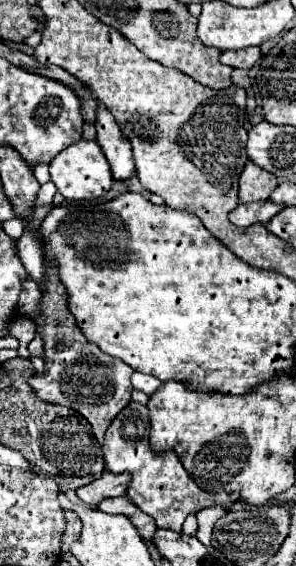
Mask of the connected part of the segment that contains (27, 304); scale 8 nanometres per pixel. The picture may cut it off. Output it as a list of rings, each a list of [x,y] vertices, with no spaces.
[[[27,275],[27,279],[21,283],[21,293],[19,293],[19,303],[17,303],[19,311],[27,317],[33,317],[33,313],[39,311],[39,307],[37,307],[41,301],[39,297],[41,297],[41,291],[39,291],[37,283]]]

